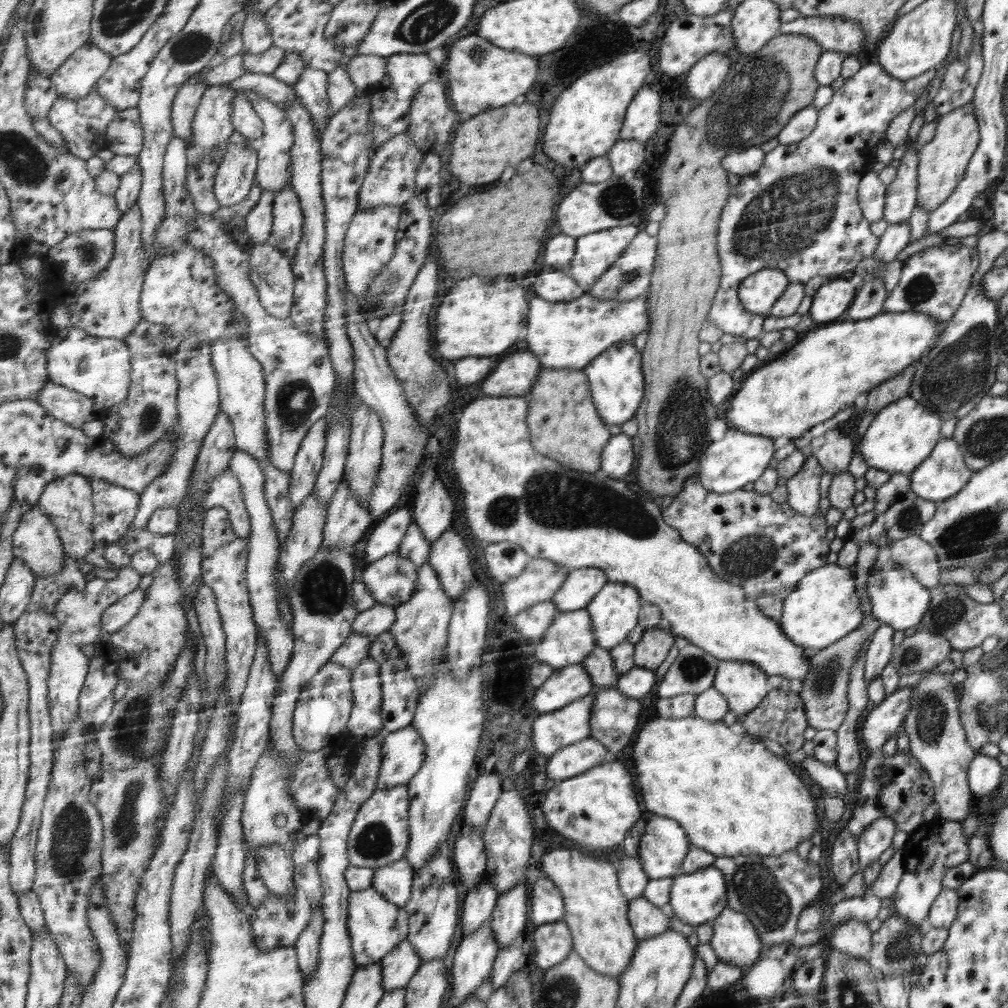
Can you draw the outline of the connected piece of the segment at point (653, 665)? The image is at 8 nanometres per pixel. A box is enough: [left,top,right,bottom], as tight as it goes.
[634,628,674,671]

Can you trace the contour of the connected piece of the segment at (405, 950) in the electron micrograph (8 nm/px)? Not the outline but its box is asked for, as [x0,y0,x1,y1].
[380,939,424,992]

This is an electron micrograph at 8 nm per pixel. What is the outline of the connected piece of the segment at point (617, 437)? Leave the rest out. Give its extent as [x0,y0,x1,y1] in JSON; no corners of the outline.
[598,431,636,478]

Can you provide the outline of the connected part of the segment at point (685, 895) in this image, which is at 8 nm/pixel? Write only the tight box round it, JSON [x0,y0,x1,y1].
[669,865,729,927]

